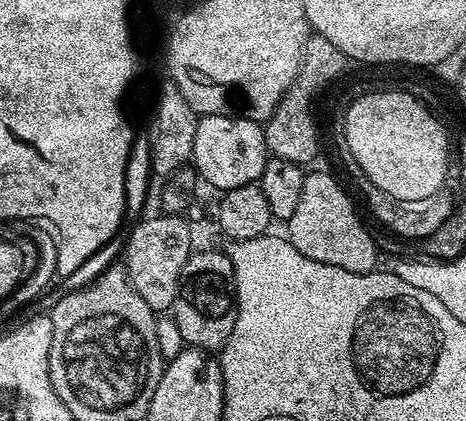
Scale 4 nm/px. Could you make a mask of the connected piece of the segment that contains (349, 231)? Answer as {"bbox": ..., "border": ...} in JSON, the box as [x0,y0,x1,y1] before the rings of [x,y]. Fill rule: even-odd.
{"bbox":[286,171,377,272],"border":[[[309,171],[304,178],[302,198],[294,214],[286,221],[286,238],[306,258],[326,262],[351,272],[370,272],[377,267],[376,244],[356,213],[356,204],[348,192],[328,172]]]}

